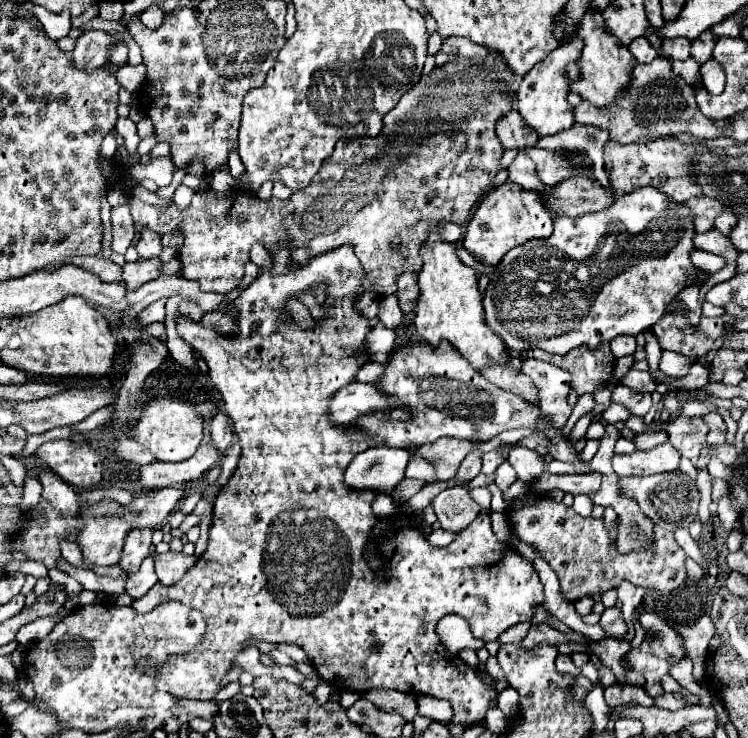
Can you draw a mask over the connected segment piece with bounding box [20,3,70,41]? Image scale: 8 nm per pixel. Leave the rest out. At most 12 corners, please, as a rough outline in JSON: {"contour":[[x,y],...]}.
{"contour":[[20,5],[34,13],[50,39],[70,31],[70,13],[48,13],[38,5]]}

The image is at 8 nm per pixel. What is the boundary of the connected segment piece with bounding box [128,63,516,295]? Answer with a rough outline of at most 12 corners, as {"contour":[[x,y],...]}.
{"contour":[[510,67],[446,73],[290,199],[130,199],[184,233],[180,275],[230,293],[250,247],[352,245],[396,293],[500,171]]}

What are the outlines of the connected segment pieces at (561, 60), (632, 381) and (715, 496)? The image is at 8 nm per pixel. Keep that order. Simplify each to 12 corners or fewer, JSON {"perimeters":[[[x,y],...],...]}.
{"perimeters":[[[580,41],[538,61],[516,91],[526,125],[548,137],[574,125],[566,95]],[[630,369],[620,383],[652,393],[656,389],[648,371]],[[724,479],[712,481],[712,501],[730,495],[732,487]]]}

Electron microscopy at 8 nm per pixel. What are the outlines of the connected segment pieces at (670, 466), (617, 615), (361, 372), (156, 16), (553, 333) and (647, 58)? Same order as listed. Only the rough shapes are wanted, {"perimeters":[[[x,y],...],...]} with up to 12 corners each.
{"perimeters":[[[670,445],[614,455],[618,475],[674,471],[680,453]],[[604,609],[600,625],[608,637],[620,639],[628,633],[622,613]],[[366,363],[358,369],[356,381],[374,381],[382,373],[380,363]],[[148,7],[138,17],[148,29],[162,25],[164,11]],[[650,185],[490,273],[514,353],[638,335],[698,269]],[[646,37],[628,45],[640,63],[650,63],[658,57]]]}

